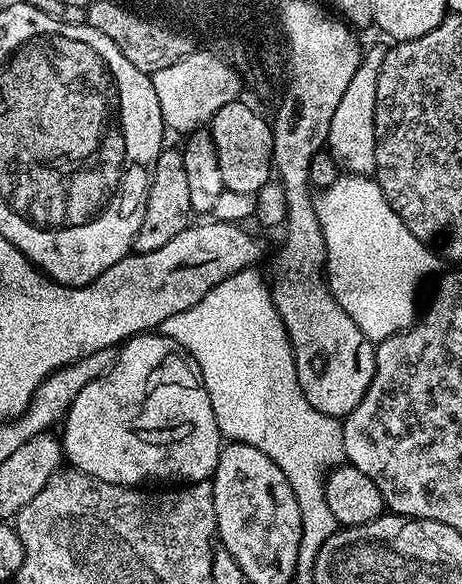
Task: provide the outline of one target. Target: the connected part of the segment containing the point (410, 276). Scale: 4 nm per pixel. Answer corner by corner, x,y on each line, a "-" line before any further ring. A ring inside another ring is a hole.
369,47
357,73
337,105
329,125
327,149
336,164
359,175
340,173
328,187
314,196
317,221
325,237
328,288
342,308
353,317
365,337
378,341
405,331
417,318
415,294
426,275
434,276
437,255
422,243
397,217
385,193
371,174
376,167
377,76
386,48

